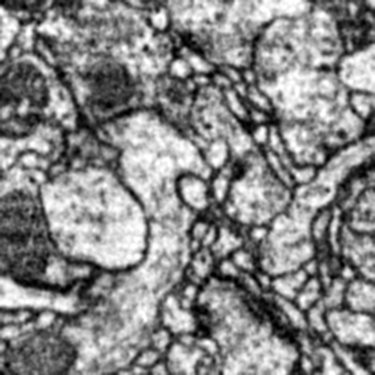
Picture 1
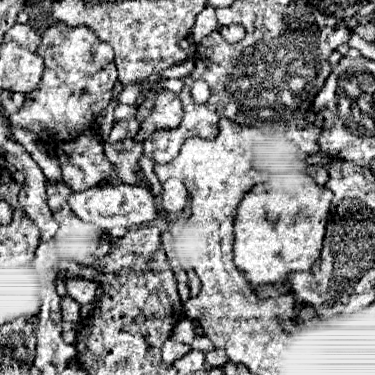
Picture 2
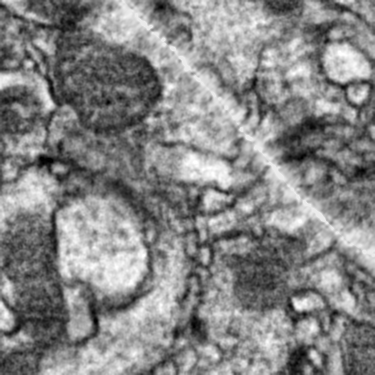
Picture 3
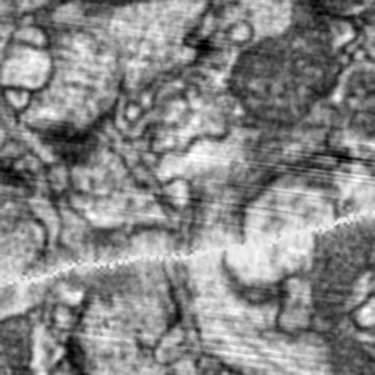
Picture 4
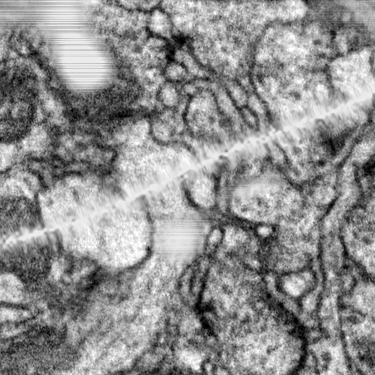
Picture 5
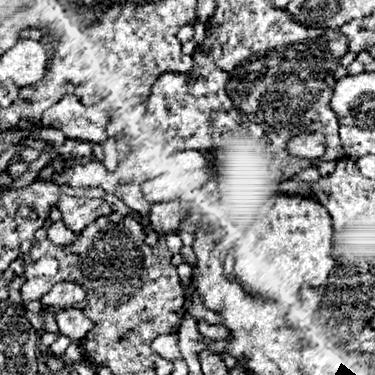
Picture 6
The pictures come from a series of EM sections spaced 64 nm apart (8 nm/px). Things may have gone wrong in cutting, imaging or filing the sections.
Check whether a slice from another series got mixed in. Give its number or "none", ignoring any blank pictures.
none

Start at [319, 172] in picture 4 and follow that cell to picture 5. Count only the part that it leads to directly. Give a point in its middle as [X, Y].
[46, 170]

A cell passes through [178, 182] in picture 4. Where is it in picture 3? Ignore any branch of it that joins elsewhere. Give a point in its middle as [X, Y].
[212, 201]

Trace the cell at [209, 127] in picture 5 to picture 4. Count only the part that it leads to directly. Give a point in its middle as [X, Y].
[175, 109]

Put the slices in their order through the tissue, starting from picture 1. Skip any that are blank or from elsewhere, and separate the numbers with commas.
1, 5, 2, 4, 3, 6

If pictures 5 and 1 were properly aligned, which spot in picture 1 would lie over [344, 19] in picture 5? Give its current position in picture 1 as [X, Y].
[350, 16]

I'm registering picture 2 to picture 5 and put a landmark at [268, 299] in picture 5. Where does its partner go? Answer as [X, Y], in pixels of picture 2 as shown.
[112, 302]

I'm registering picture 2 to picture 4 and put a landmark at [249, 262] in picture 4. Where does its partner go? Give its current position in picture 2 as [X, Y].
[256, 264]

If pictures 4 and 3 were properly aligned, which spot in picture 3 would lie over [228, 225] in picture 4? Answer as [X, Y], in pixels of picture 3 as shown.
[159, 231]

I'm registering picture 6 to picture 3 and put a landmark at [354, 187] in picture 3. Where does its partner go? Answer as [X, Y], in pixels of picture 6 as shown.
[9, 188]

